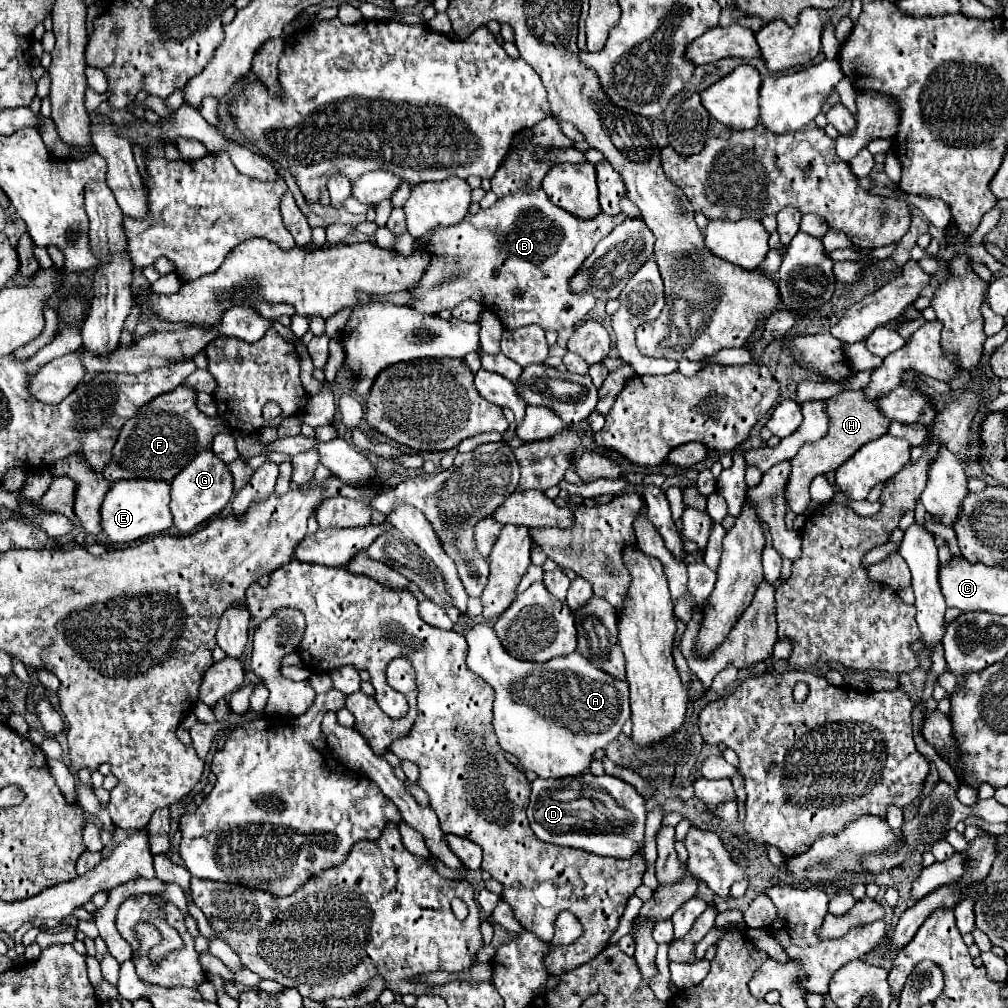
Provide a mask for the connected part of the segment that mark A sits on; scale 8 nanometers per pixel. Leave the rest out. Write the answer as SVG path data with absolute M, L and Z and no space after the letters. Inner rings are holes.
M488 625L468 627L464 637L470 647L468 667L474 673L478 673L484 681L490 681L492 689L496 691L492 727L498 737L498 745L504 751L512 753L524 769L534 771L540 779L576 777L586 773L594 761L594 753L612 743L620 735L624 721L630 717L628 683L618 681L618 677L610 677L610 673L602 673L602 669L590 665L590 661L586 661L586 657L582 657L578 651L544 663L532 663L520 661L506 653L502 643L498 641L498 635ZM560 723L584 723L584 731L574 733Z

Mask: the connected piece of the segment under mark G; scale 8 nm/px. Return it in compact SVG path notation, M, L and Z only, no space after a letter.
M212 451L198 453L198 457L194 457L194 461L190 461L190 465L186 465L186 469L182 469L182 473L178 473L172 481L170 509L174 515L176 529L182 533L194 531L200 523L218 515L230 501L232 493L234 493L234 485L228 465Z

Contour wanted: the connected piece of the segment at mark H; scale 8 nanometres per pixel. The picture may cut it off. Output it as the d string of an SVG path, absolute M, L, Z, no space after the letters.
M842 391L834 397L830 397L826 401L826 411L830 413L830 429L828 433L816 441L816 443L806 443L802 445L802 449L798 451L796 457L792 457L792 471L786 483L786 505L790 507L790 511L794 511L796 515L804 515L804 511L810 507L810 483L816 475L824 475L828 471L838 469L848 457L854 455L854 451L858 447L862 447L864 443L882 437L888 431L890 419L886 419L876 401L868 401L864 397L862 391Z

